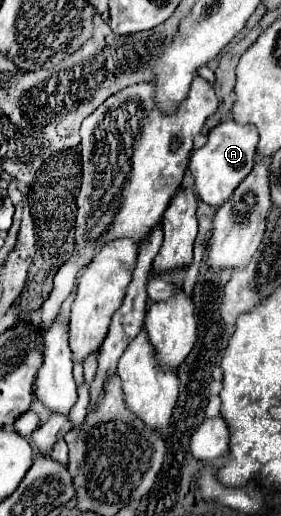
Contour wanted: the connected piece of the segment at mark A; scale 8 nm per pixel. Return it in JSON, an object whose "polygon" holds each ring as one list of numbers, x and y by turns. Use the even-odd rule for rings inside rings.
{"polygon":[[224,121,216,125,208,133,208,141,204,147,196,149,190,157,190,173,194,177,194,191,196,195,212,205,212,207,222,207,230,195,236,191,236,187,242,183,242,179,248,177,256,163,256,143,258,143,258,131,250,125,240,125,230,121]]}

